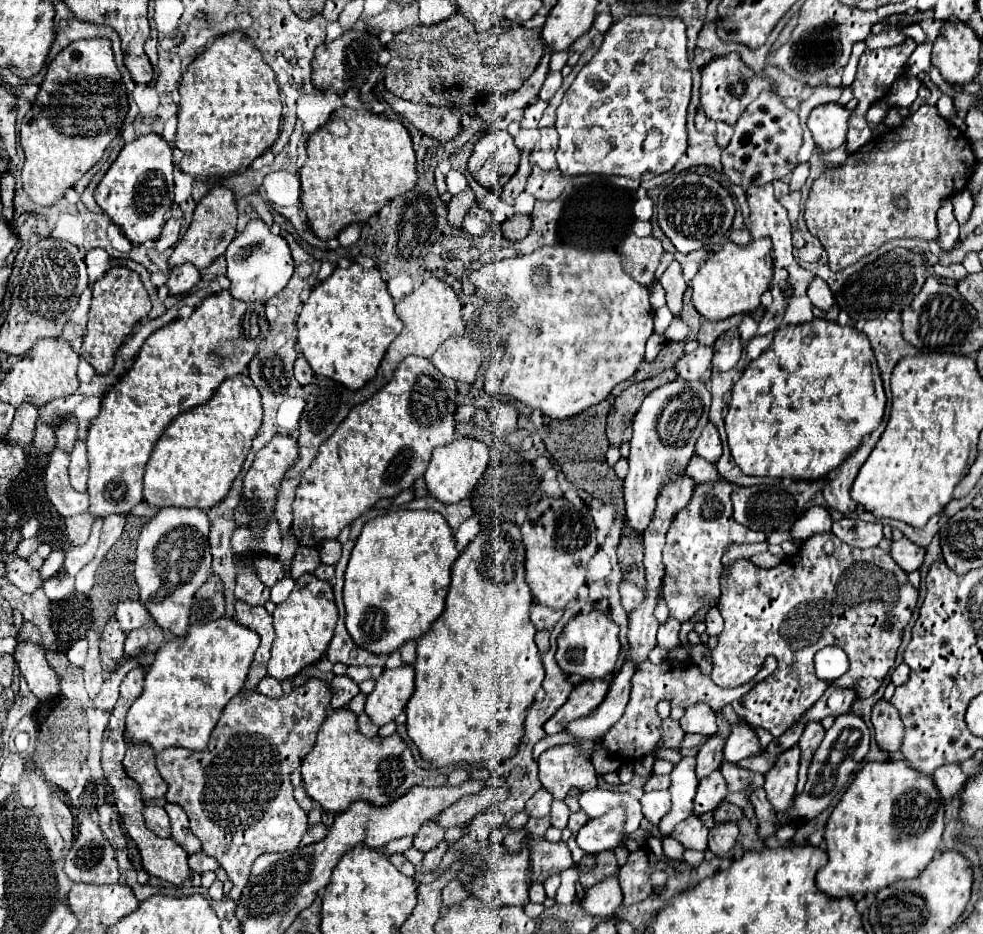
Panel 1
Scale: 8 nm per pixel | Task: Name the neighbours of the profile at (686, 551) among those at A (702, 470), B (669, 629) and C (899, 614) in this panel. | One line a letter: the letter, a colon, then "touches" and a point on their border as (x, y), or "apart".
A: touches (708, 482)
B: touches (676, 618)
C: touches (719, 586)

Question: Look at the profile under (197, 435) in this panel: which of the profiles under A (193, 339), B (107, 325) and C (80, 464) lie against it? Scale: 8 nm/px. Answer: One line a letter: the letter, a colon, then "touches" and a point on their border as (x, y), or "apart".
A: touches (172, 421)
B: apart
C: apart

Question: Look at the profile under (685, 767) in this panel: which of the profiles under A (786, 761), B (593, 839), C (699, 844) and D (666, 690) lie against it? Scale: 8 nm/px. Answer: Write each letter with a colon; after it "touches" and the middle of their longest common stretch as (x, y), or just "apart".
A: apart
B: apart
C: touches (679, 822)
D: apart

